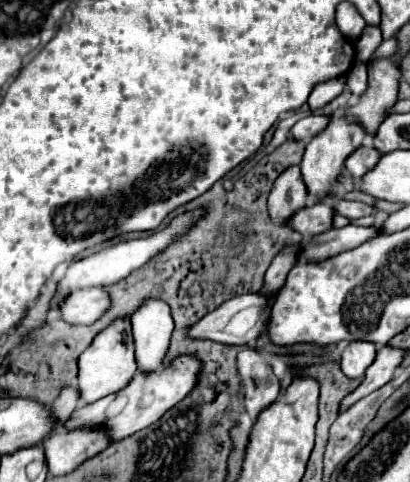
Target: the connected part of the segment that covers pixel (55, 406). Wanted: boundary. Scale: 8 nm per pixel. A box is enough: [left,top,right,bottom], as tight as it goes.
[48,385,80,427]

